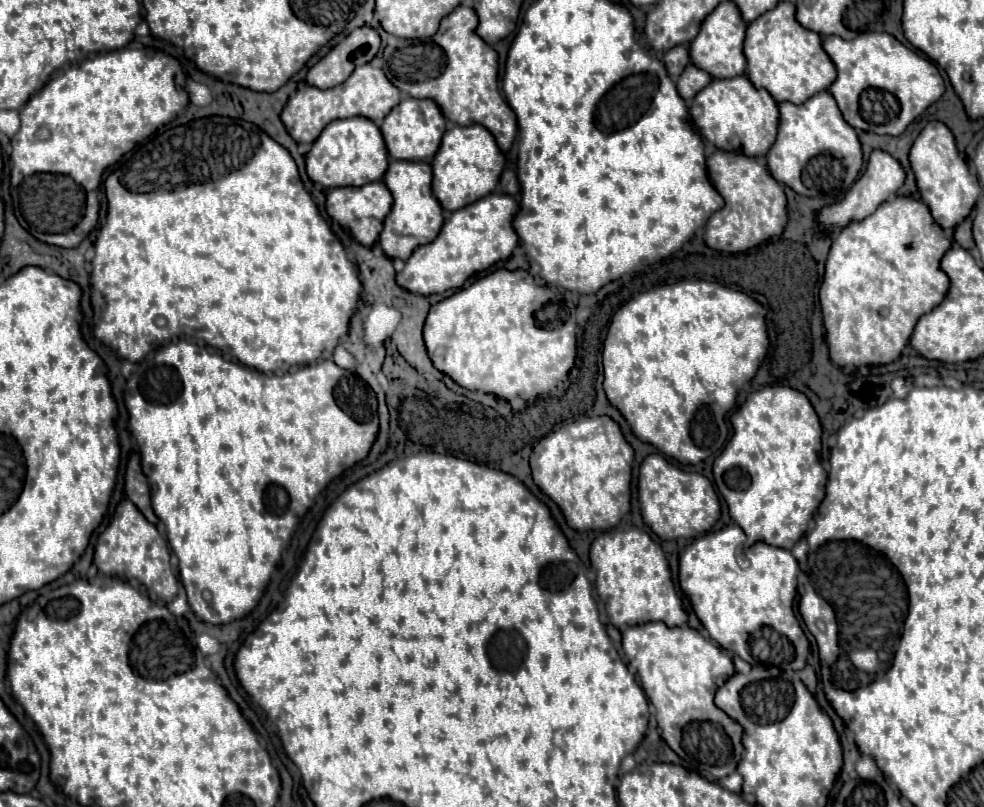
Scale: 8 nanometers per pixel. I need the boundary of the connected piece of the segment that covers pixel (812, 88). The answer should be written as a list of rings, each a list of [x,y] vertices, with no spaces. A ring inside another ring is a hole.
[[[780,2],[776,8],[768,10],[760,18],[748,24],[746,30],[746,42],[744,42],[744,54],[748,58],[748,68],[746,74],[752,80],[756,88],[766,88],[776,102],[792,102],[792,104],[802,104],[810,96],[830,88],[830,84],[836,80],[836,66],[822,48],[822,36],[818,32],[812,32],[804,26],[798,24],[796,20],[796,6],[792,2]]]

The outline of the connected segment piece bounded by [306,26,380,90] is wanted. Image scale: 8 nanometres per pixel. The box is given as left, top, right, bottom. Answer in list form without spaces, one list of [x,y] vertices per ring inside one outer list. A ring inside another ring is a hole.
[[[362,26],[334,46],[306,76],[306,82],[316,88],[334,88],[342,84],[356,66],[370,62],[380,50],[380,36],[374,28]]]

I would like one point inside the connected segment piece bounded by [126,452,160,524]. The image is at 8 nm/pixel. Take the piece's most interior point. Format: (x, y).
(137, 489)

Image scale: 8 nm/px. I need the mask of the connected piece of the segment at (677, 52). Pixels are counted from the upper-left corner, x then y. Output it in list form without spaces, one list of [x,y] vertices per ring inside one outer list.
[[[678,44],[676,48],[670,48],[664,54],[664,64],[668,68],[668,74],[676,80],[682,70],[690,64],[690,46],[688,44]]]

